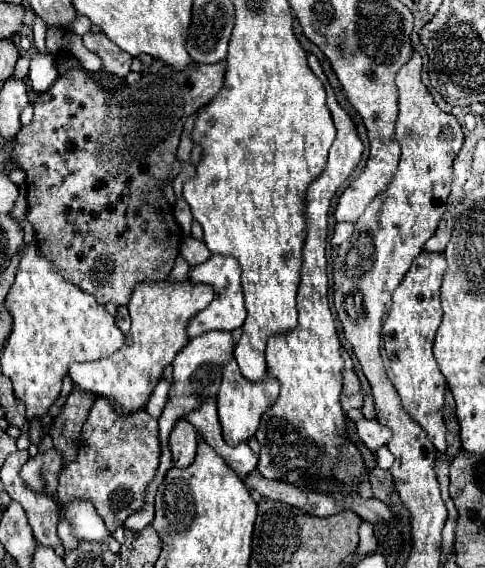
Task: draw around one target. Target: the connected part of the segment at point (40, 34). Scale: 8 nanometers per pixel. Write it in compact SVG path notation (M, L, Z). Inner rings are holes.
M35 16L35 22L33 22L33 42L35 42L35 48L41 50L41 52L45 52L45 54L51 54L51 52L45 48L45 34L47 34L45 22L43 22L39 16Z

